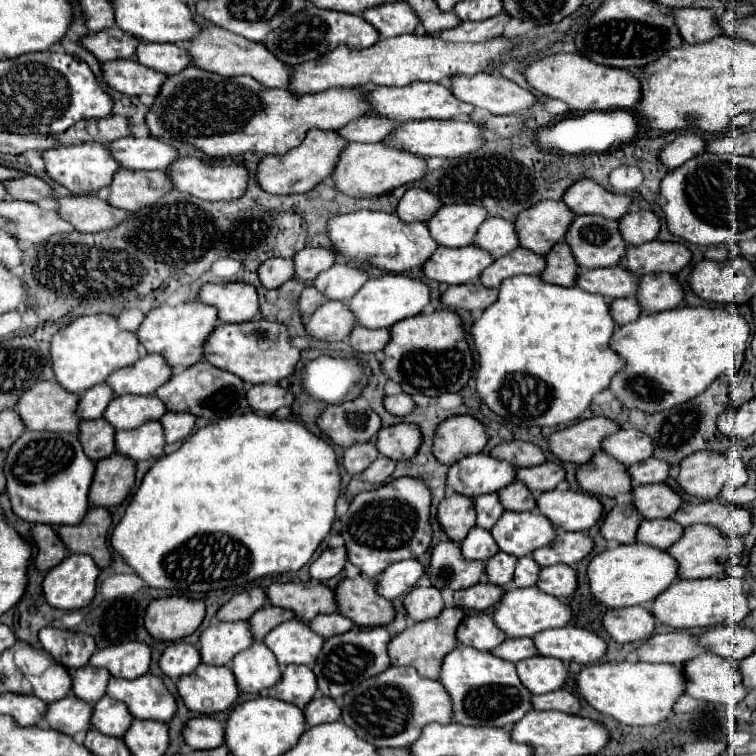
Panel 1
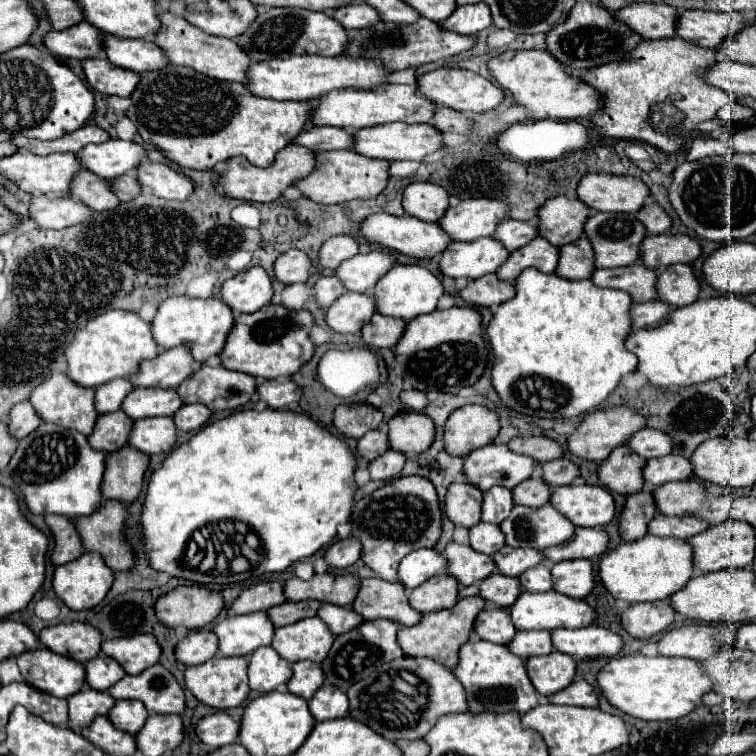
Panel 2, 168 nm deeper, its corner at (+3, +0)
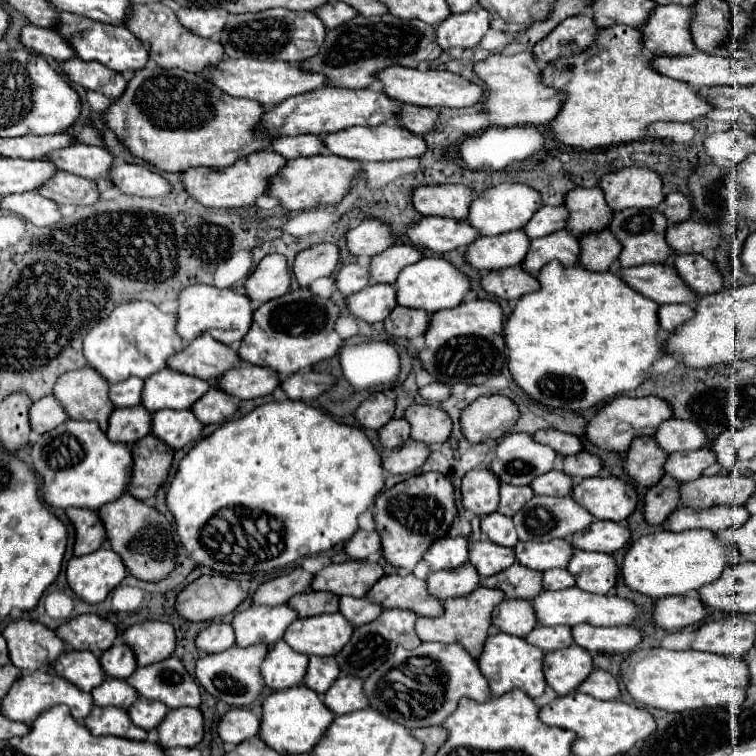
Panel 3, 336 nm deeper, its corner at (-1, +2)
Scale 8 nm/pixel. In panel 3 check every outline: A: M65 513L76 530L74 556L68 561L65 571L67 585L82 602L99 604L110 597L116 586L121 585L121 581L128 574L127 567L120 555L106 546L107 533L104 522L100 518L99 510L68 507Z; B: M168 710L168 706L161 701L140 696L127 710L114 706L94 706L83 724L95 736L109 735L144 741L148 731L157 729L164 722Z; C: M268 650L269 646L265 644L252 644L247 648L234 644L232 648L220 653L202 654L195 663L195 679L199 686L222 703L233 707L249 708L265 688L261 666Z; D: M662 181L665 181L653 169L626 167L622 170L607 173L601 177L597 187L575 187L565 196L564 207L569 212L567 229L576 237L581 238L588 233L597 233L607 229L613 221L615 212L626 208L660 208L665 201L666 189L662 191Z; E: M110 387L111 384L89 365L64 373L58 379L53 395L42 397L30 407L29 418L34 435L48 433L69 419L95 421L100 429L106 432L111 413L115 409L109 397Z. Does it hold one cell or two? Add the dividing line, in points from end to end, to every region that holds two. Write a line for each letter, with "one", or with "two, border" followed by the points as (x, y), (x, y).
A: two, border (105, 546), (102, 545), (87, 554), (74, 556)
B: two, border (127, 710), (130, 720), (147, 731)
C: one
D: two, border (599, 186), (604, 195), (605, 202), (615, 211)
E: two, border (52, 395), (62, 405), (69, 418)

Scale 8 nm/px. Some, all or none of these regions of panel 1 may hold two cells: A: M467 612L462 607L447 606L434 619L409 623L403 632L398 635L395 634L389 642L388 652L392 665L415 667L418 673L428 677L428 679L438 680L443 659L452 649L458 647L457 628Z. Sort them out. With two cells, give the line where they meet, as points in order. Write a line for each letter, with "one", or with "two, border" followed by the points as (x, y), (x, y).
A: one

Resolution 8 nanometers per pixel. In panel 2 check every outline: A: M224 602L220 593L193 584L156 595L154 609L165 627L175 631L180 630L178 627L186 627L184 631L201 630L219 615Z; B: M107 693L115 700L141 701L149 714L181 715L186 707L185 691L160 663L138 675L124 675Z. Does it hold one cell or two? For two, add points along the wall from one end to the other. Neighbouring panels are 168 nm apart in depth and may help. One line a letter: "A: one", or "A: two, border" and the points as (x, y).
A: one
B: one

